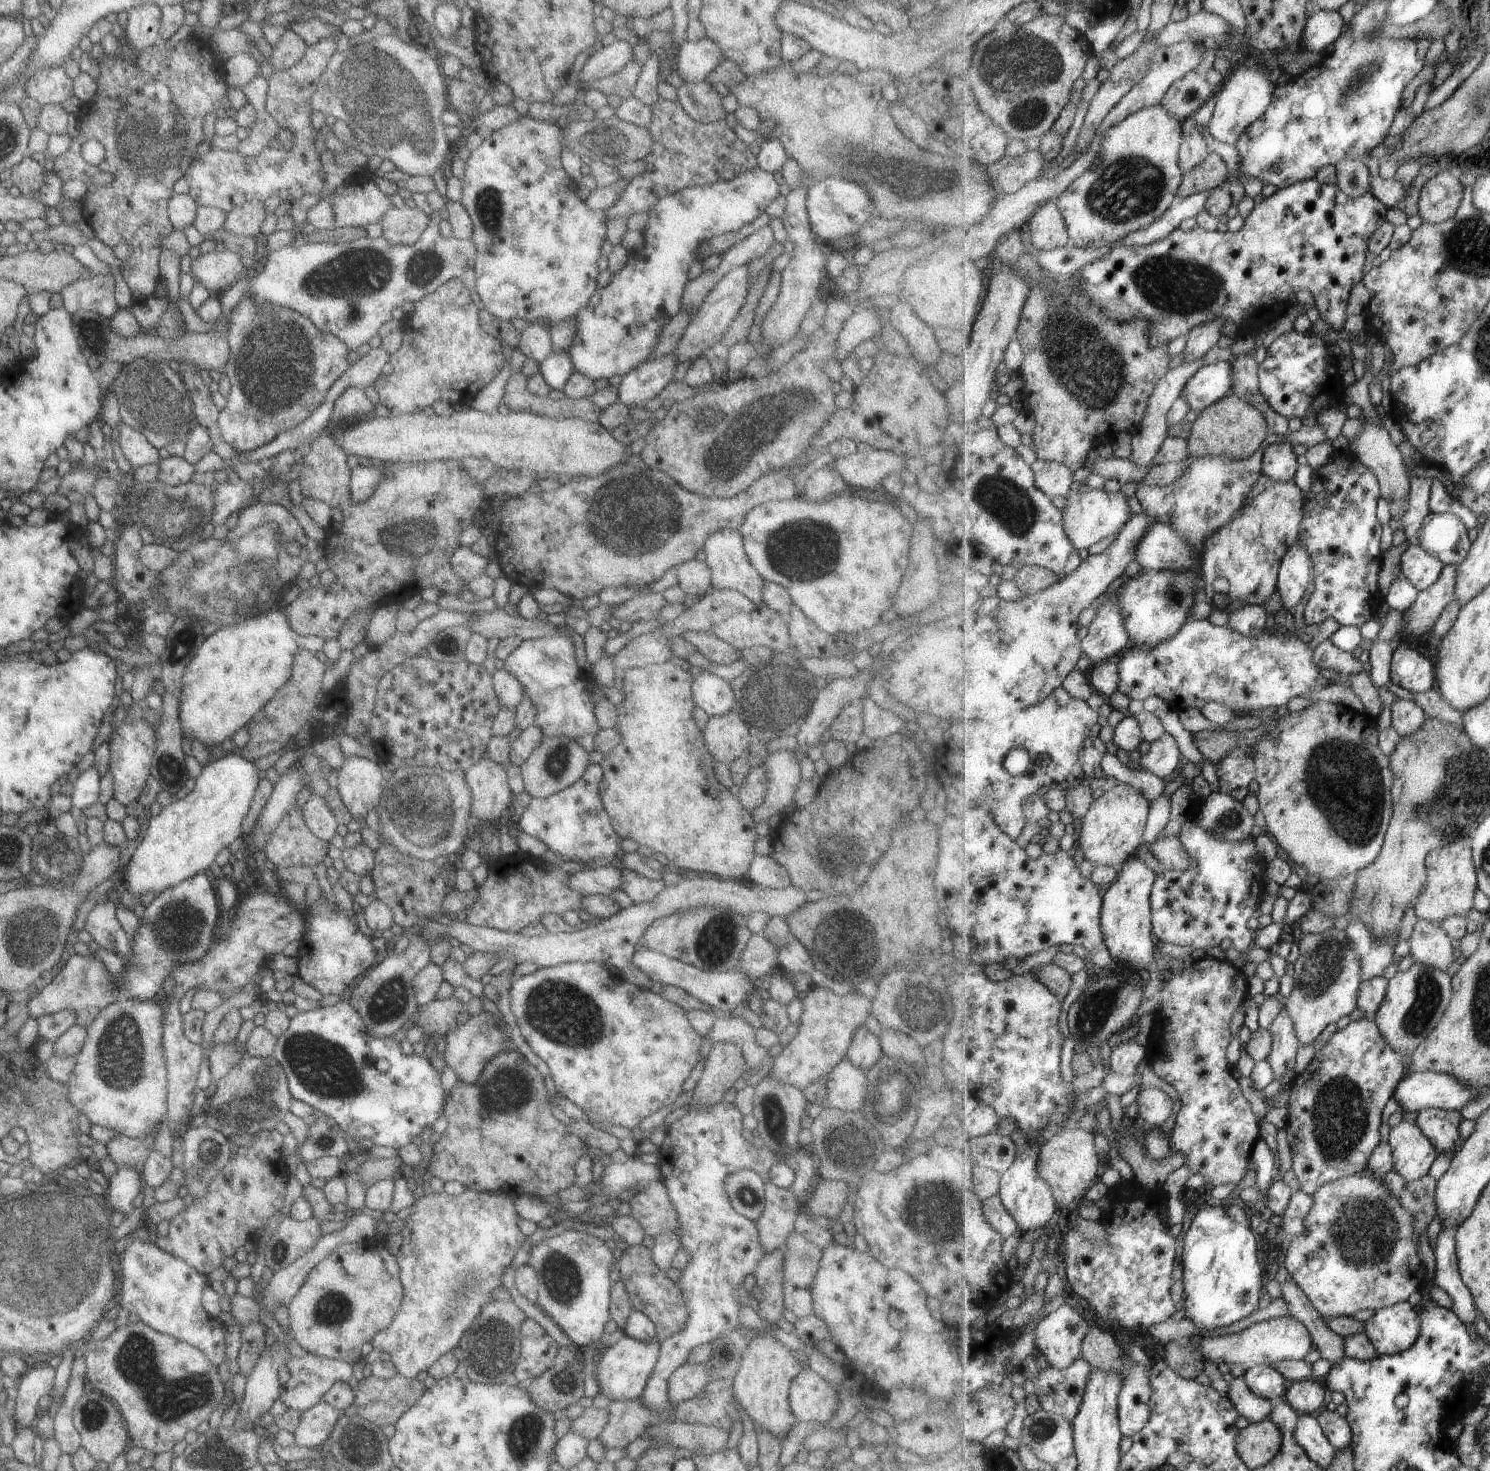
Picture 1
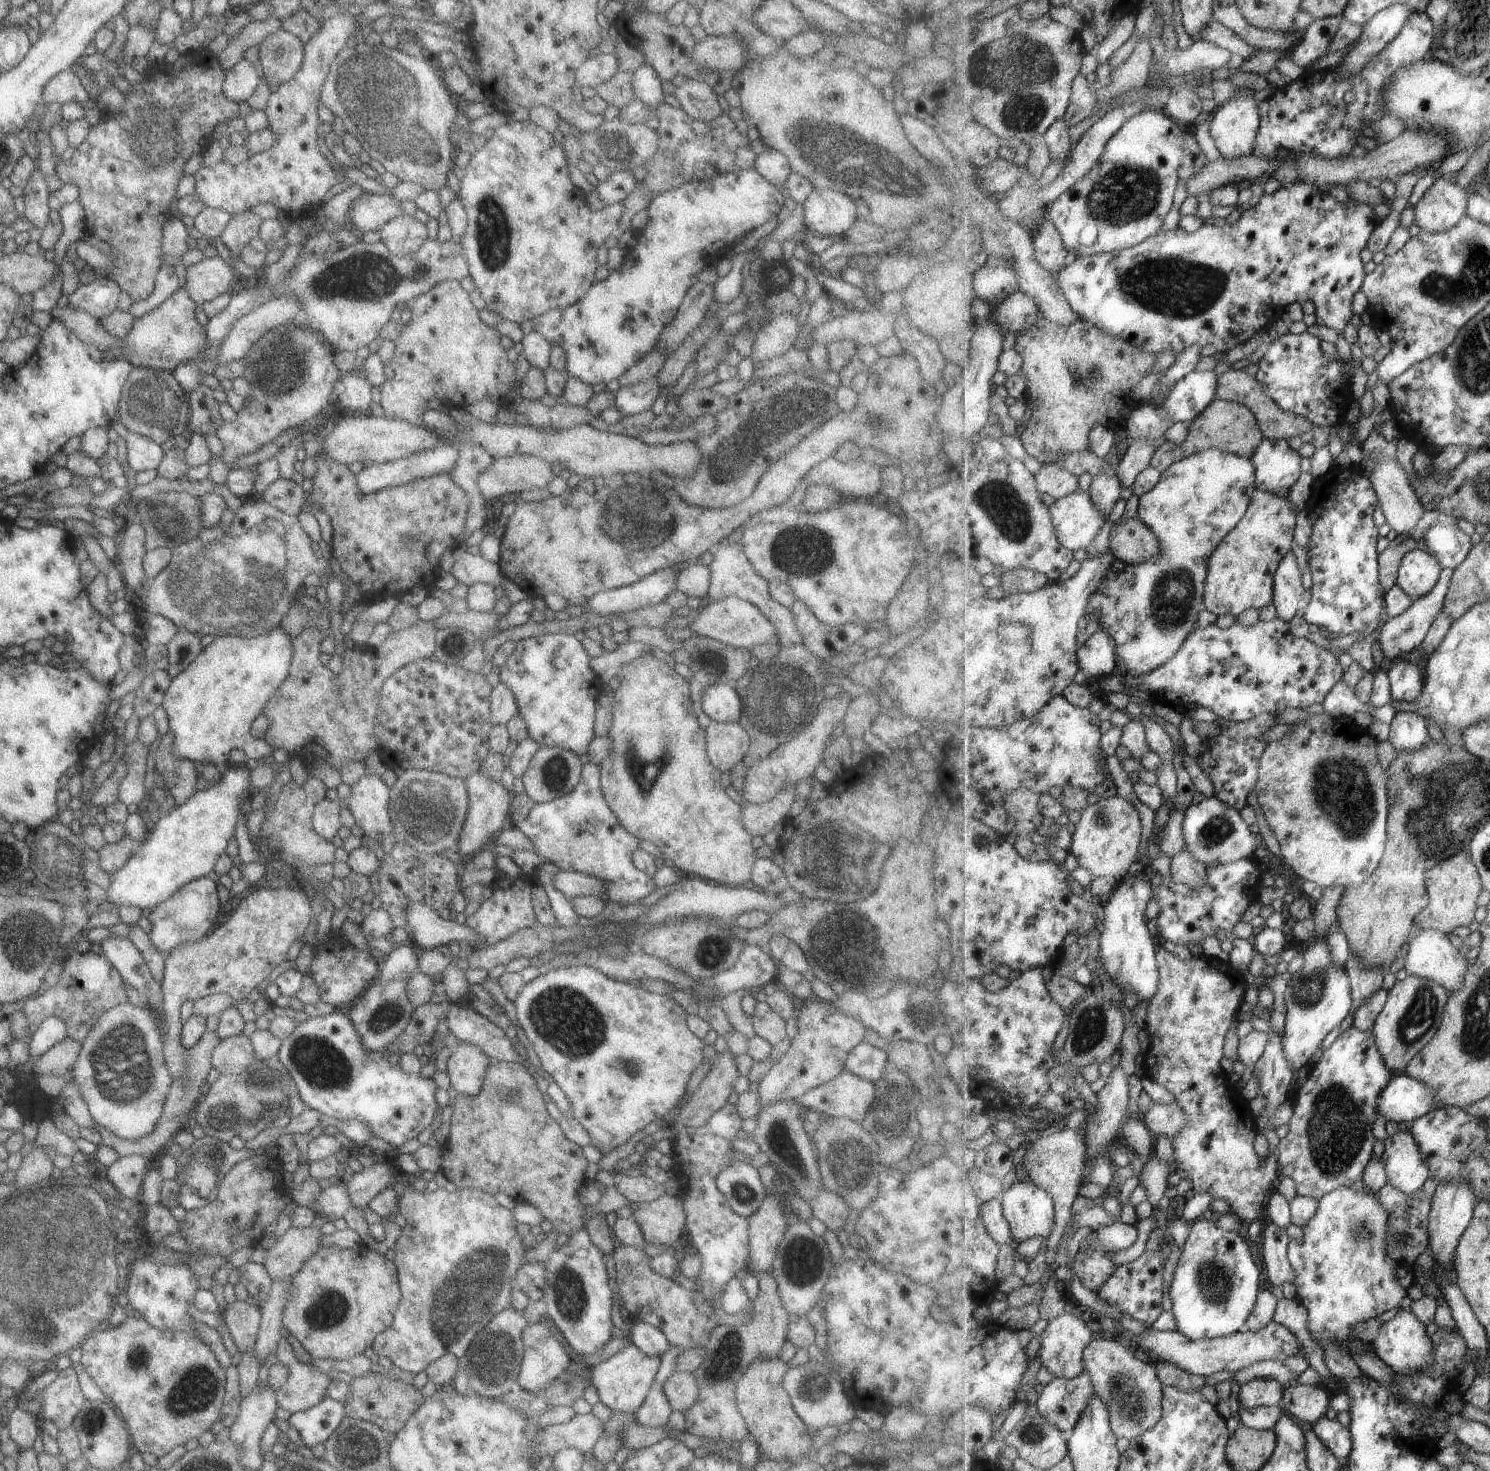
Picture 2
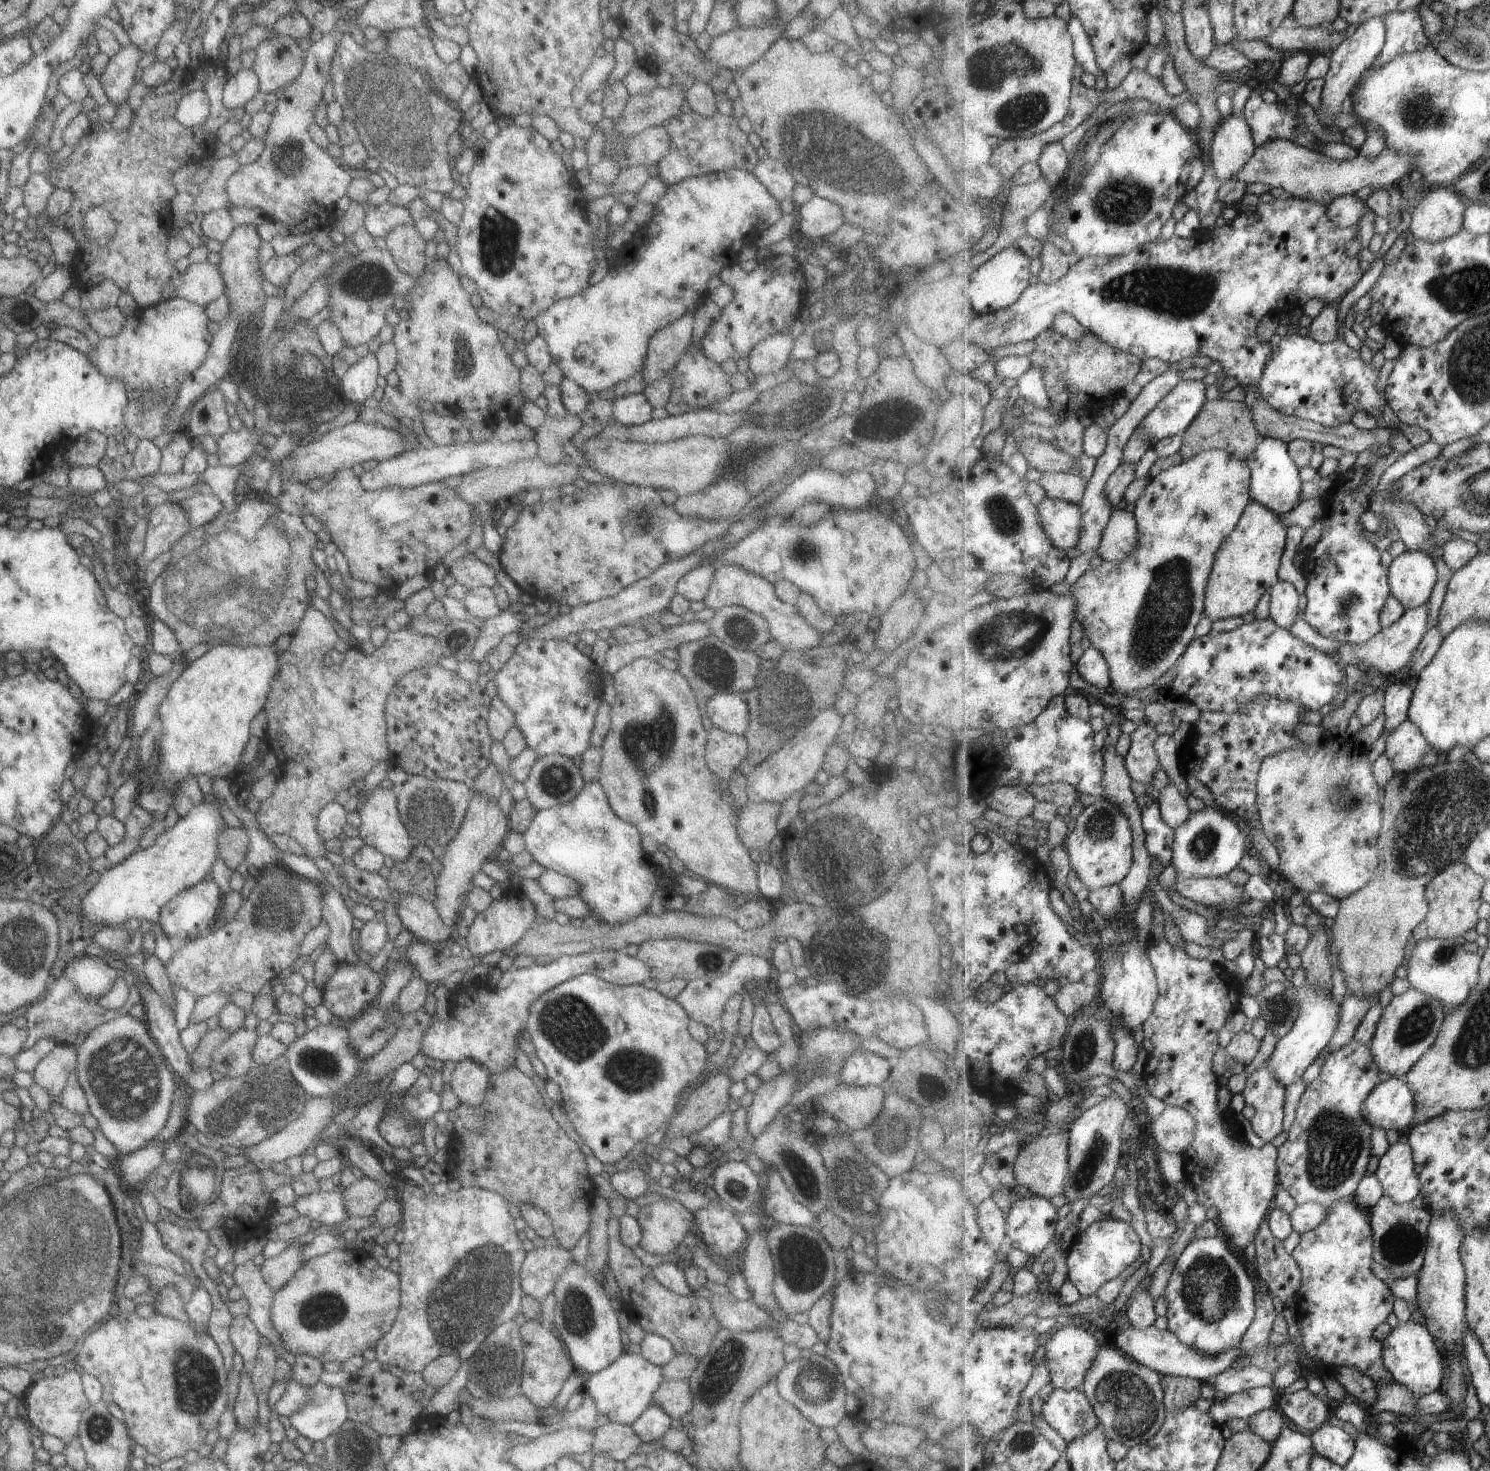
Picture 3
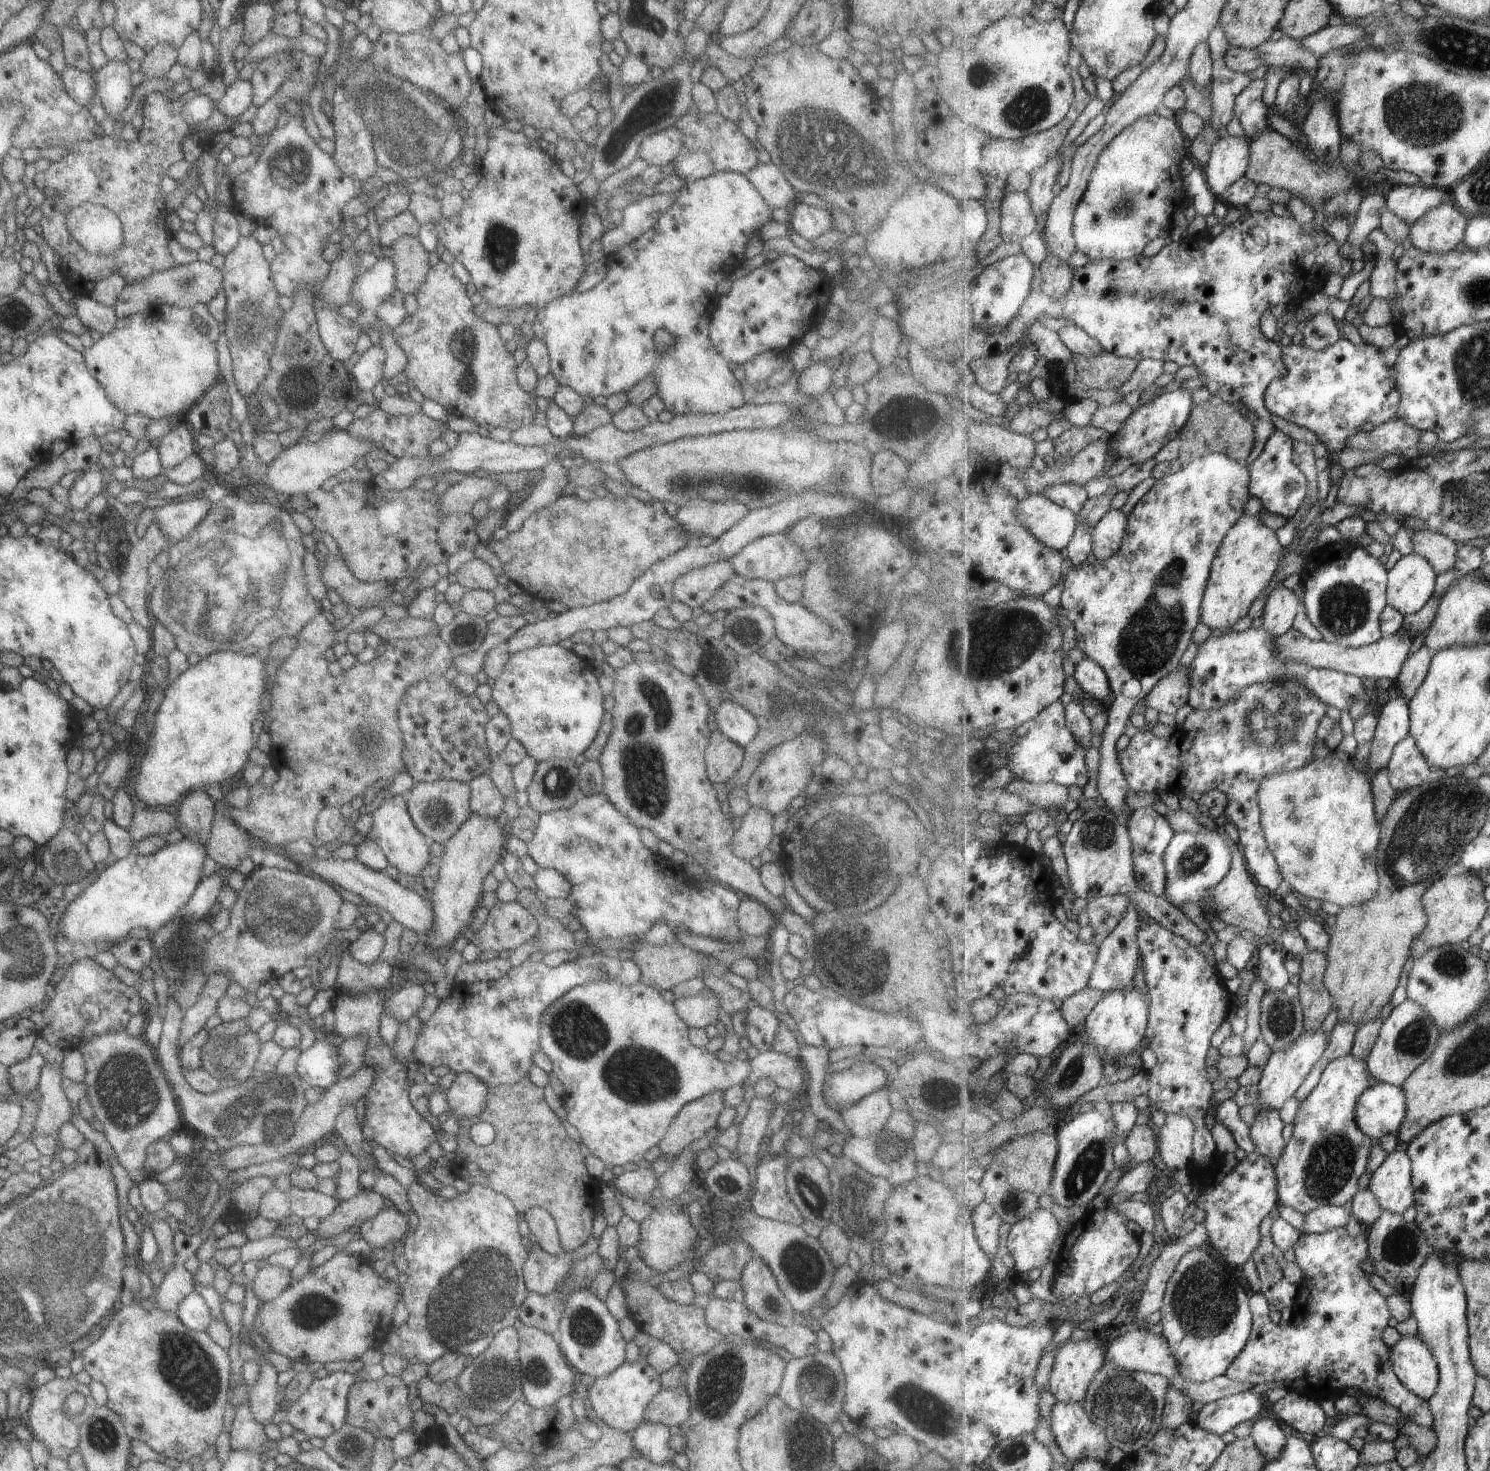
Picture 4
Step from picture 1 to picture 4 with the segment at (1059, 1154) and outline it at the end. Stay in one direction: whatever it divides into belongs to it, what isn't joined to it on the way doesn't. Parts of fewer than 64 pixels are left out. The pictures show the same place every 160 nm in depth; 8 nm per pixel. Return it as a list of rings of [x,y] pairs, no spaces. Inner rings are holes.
[[[1035,1131],[1031,1135],[1021,1135],[1000,1146],[994,1152],[992,1159],[1007,1167],[1007,1182],[1014,1189],[1040,1195],[1047,1194],[1049,1187],[1052,1186],[1059,1152],[1060,1146],[1057,1134],[1053,1135],[1052,1131]]]

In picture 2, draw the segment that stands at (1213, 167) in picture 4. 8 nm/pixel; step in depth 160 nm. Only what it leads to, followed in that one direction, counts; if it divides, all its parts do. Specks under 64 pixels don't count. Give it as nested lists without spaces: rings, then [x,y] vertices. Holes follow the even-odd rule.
[[[1242,89],[1230,101],[1216,108],[1210,119],[1210,131],[1216,140],[1217,148],[1226,159],[1248,157],[1254,154],[1257,137],[1260,131],[1260,100],[1255,93]]]

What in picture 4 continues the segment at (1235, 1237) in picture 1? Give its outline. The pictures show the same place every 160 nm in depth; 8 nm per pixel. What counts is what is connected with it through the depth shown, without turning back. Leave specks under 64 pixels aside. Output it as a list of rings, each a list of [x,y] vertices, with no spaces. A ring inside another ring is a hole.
[[[1209,1242],[1205,1243],[1199,1248],[1190,1250],[1175,1267],[1173,1276],[1169,1279],[1166,1286],[1166,1293],[1164,1298],[1163,1308],[1161,1312],[1161,1321],[1164,1326],[1162,1335],[1168,1340],[1170,1348],[1177,1360],[1180,1362],[1180,1372],[1187,1380],[1196,1383],[1206,1383],[1210,1380],[1216,1379],[1218,1376],[1225,1375],[1228,1368],[1235,1362],[1235,1359],[1244,1351],[1245,1345],[1248,1343],[1249,1336],[1251,1336],[1251,1328],[1253,1328],[1253,1314],[1251,1314],[1251,1306],[1249,1306],[1249,1294],[1245,1294],[1243,1284],[1239,1282],[1239,1278],[1235,1275],[1233,1268],[1231,1268],[1223,1258],[1220,1258],[1215,1248]]]

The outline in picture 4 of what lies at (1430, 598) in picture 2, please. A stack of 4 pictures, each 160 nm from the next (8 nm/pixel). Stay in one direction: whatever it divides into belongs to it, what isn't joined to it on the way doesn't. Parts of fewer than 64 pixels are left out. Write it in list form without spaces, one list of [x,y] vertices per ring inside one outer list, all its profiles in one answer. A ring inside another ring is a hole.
[[[1291,628],[1289,632],[1275,638],[1276,652],[1285,661],[1300,661],[1318,669],[1331,669],[1341,671],[1348,675],[1355,675],[1362,679],[1375,679],[1396,681],[1403,670],[1405,661],[1409,658],[1409,650],[1413,644],[1413,636],[1407,635],[1403,630],[1391,636],[1383,636],[1376,643],[1364,647],[1344,647],[1337,643],[1330,643],[1323,639],[1313,641],[1301,634],[1299,630]]]

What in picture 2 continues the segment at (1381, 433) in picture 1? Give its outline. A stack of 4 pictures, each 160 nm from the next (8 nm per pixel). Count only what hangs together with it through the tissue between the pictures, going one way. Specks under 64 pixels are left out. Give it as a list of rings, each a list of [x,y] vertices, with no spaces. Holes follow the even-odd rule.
[[[1376,457],[1378,465],[1372,473],[1373,488],[1380,500],[1380,509],[1385,516],[1385,522],[1390,525],[1392,534],[1403,534],[1409,537],[1417,522],[1425,514],[1424,504],[1420,501],[1417,491],[1412,487],[1411,476],[1403,470],[1403,466],[1392,457]]]

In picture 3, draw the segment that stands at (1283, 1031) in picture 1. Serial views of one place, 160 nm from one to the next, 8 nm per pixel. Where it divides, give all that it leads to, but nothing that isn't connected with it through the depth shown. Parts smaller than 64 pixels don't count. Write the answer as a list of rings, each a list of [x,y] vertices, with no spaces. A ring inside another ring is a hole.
[[[1267,1061],[1247,1078],[1242,1093],[1246,1104],[1255,1108],[1250,1120],[1254,1131],[1266,1144],[1272,1143],[1283,1132],[1286,1091]]]

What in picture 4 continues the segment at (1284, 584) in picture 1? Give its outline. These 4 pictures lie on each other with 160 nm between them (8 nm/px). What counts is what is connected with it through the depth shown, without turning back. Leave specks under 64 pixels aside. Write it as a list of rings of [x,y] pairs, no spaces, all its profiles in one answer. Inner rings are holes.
[[[1278,586],[1267,596],[1260,624],[1273,637],[1280,637],[1293,628],[1299,607],[1299,598],[1291,590]]]

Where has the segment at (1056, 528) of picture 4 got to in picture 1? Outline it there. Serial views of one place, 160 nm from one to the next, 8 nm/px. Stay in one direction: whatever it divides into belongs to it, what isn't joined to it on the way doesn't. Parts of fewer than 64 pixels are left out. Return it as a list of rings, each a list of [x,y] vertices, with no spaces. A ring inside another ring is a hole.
[[[1077,487],[1067,496],[1067,500],[1066,508],[1063,510],[1064,529],[1077,550],[1083,550],[1083,548],[1087,550],[1095,542],[1099,542],[1099,540],[1103,540],[1111,534],[1119,534],[1120,530],[1126,526],[1128,520],[1133,516],[1127,497],[1120,491],[1108,493],[1103,489]]]

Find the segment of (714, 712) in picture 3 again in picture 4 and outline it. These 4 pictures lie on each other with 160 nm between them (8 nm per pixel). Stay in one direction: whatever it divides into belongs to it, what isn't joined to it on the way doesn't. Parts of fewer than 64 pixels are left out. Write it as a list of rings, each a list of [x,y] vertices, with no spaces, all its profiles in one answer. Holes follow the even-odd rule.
[[[722,700],[717,706],[714,721],[723,736],[743,748],[759,730],[756,717],[729,700]]]

